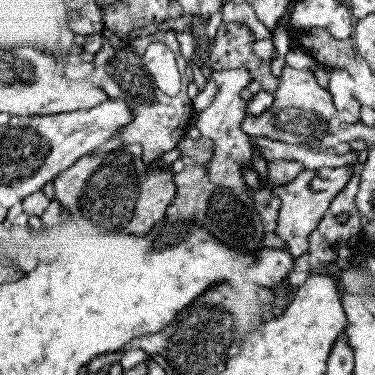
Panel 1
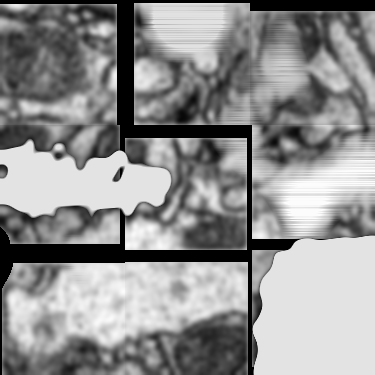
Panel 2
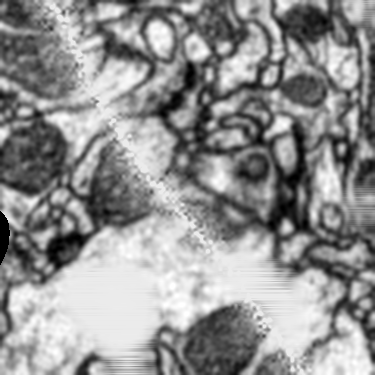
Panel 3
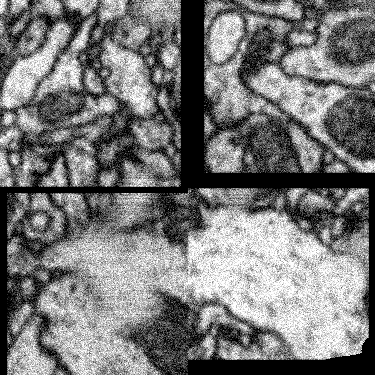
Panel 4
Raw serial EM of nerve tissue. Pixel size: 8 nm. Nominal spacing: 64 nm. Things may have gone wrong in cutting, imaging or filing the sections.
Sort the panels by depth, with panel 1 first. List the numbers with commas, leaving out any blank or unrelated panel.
1, 4, 3, 2

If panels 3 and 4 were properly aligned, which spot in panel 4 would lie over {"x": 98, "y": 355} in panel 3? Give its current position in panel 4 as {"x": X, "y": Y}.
{"x": 276, "y": 328}

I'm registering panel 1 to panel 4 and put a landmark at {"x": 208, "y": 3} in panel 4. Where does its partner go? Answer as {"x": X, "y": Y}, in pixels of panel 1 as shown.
{"x": 175, "y": 38}

